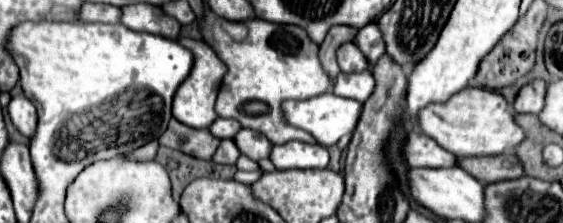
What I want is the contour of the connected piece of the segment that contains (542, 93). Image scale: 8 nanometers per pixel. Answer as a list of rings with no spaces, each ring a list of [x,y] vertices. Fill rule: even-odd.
[[[536,79],[528,85],[524,85],[514,101],[514,111],[516,113],[532,113],[532,115],[538,115],[544,107],[544,101],[546,101],[546,83]]]

